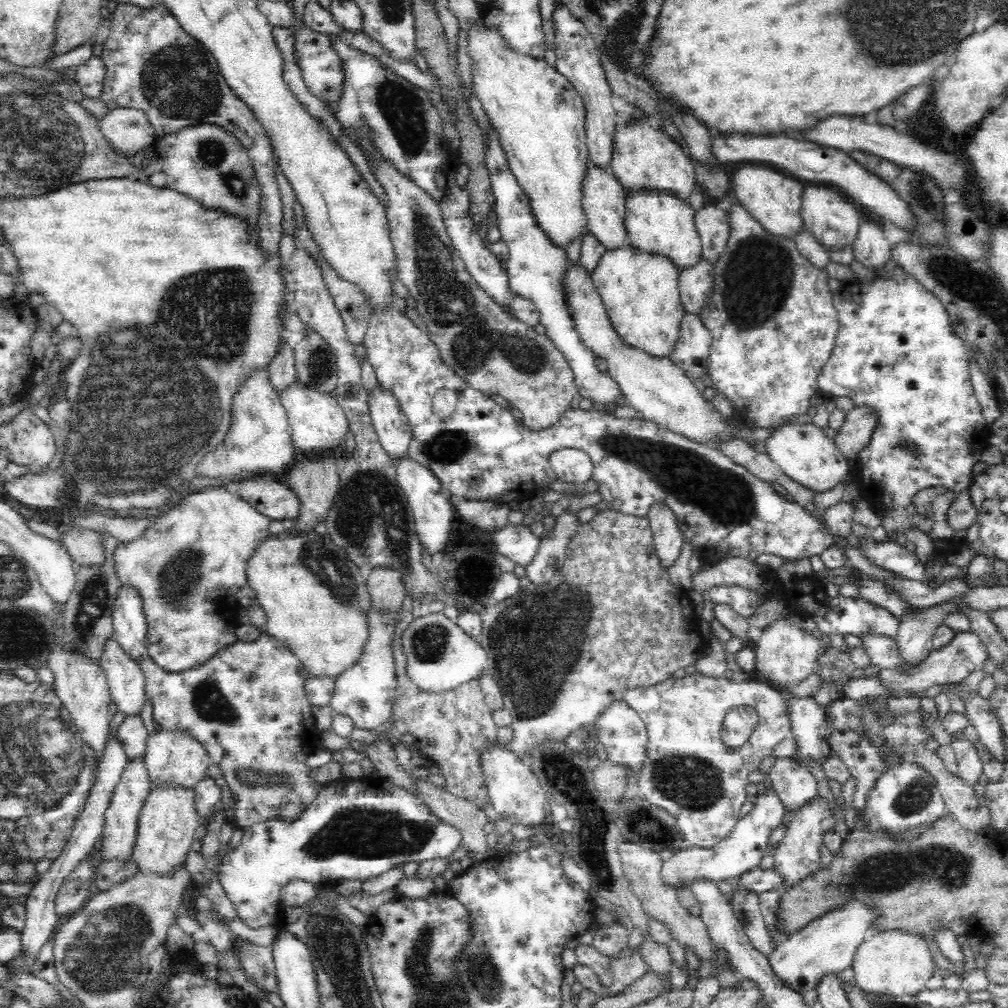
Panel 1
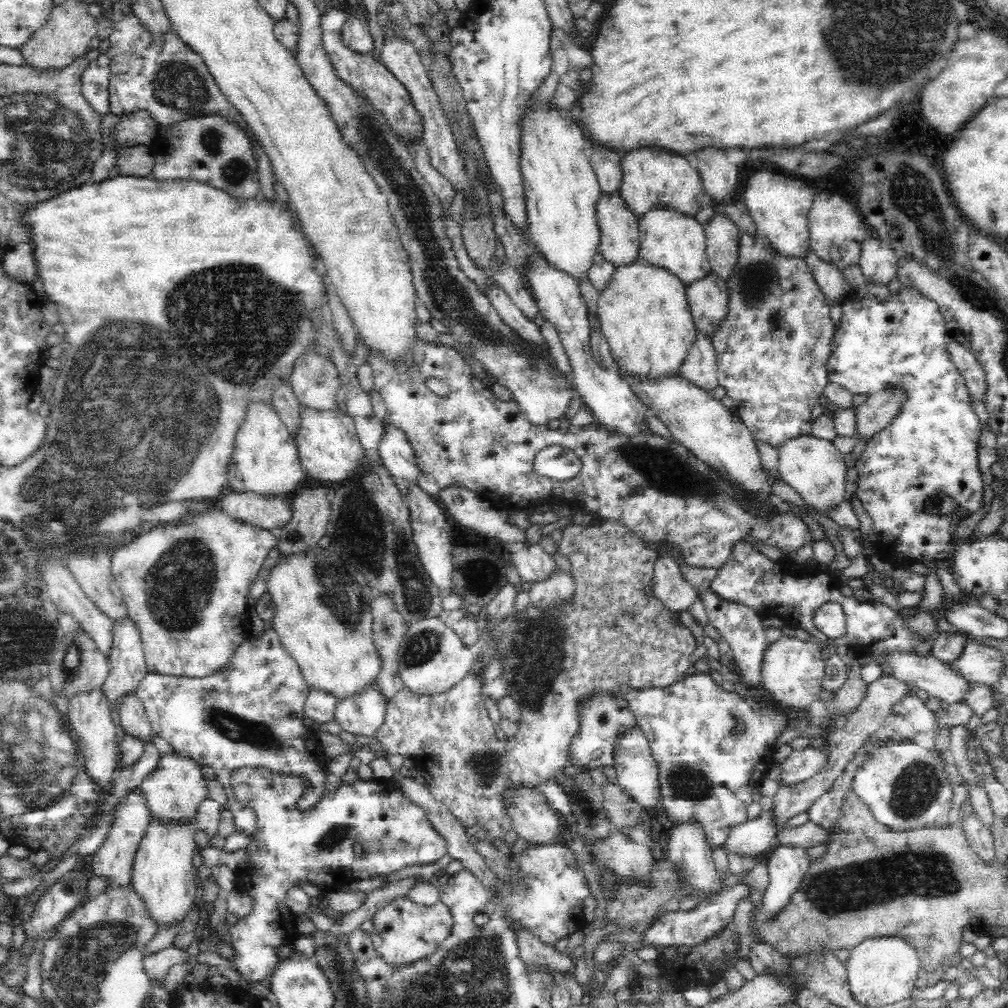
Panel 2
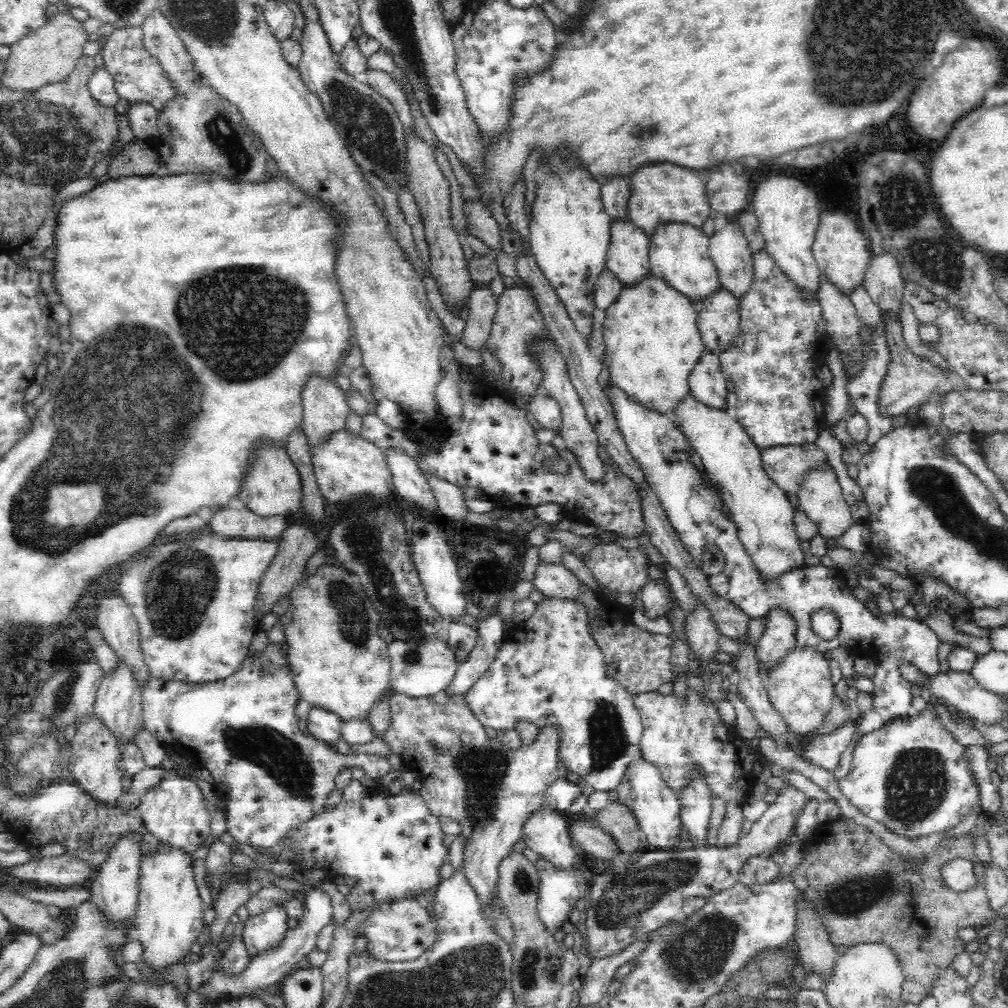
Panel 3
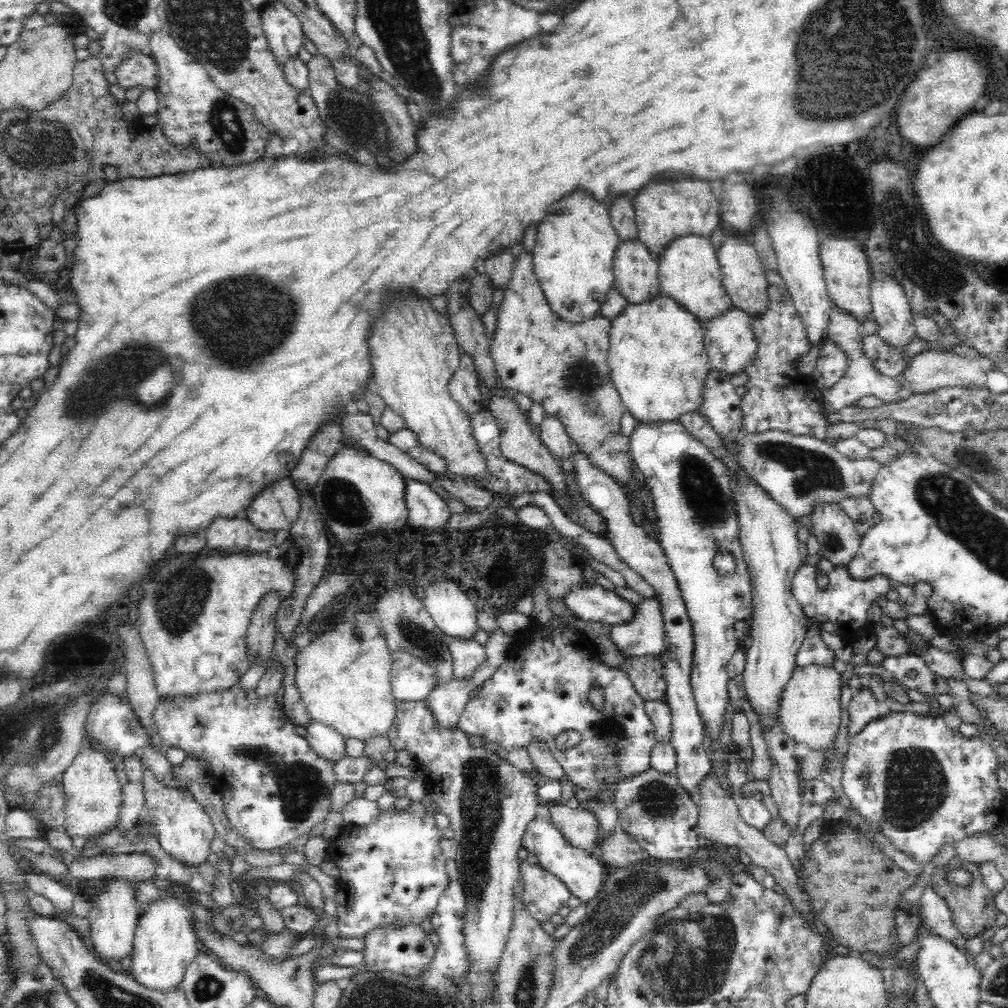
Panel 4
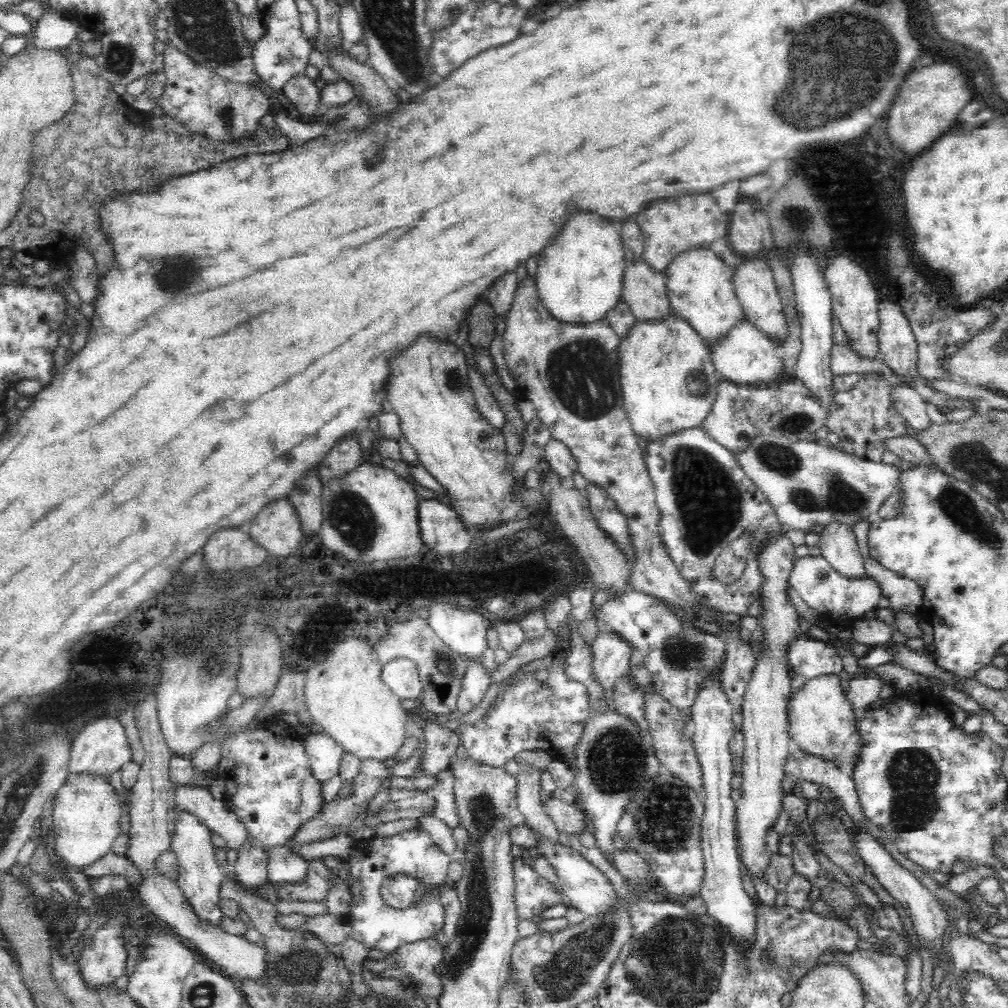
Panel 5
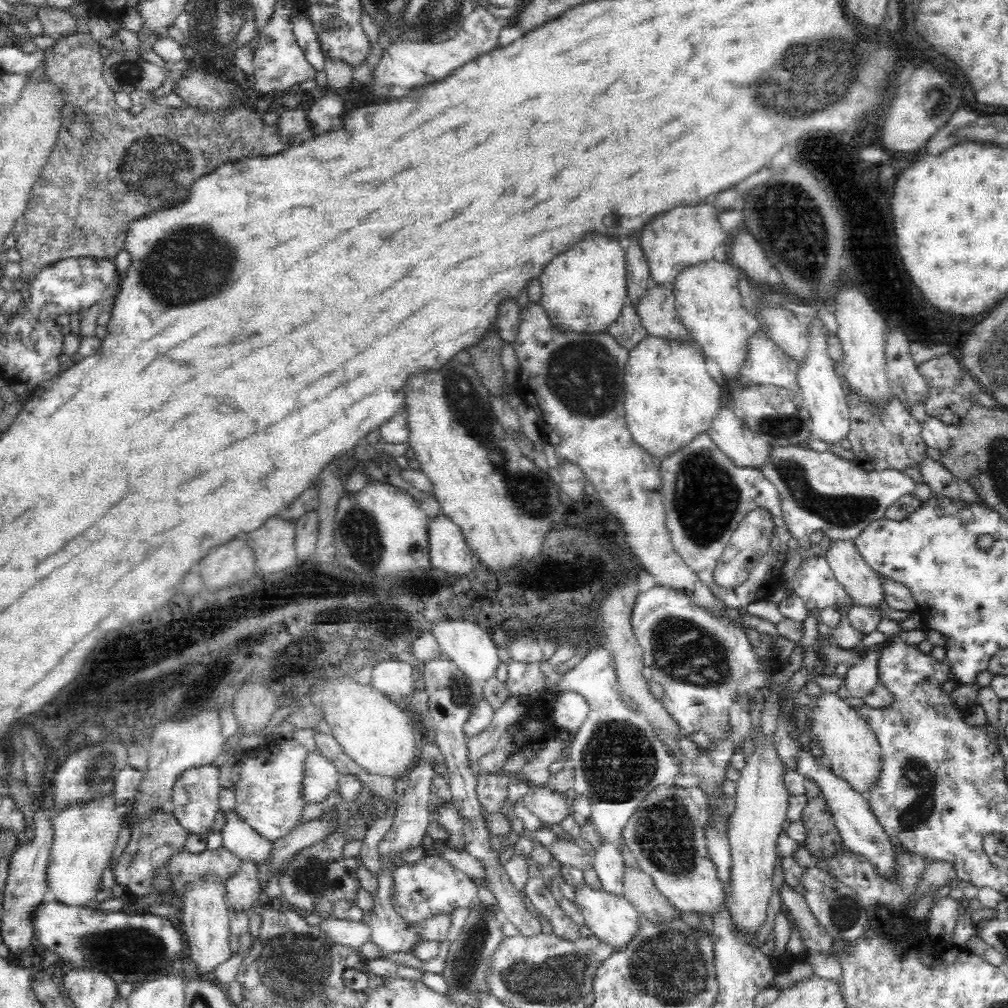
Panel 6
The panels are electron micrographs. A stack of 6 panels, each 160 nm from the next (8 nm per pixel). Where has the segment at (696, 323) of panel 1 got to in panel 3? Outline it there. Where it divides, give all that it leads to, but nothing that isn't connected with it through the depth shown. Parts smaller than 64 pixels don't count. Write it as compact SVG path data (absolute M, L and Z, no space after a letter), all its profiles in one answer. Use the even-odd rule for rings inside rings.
M706 349L702 352L688 375L688 384L689 392L698 401L717 410L727 410L726 379L720 368L719 356L714 352Z

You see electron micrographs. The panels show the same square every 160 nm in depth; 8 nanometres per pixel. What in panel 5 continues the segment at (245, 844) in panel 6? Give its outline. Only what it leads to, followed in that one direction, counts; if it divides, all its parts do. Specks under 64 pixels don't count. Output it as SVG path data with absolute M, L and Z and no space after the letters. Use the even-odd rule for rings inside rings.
M178 786L176 805L184 812L195 815L210 831L224 839L227 849L239 848L249 841L248 830L233 814L226 799L215 800L209 790ZM275 846L267 851L266 893L283 885L300 882L306 876L307 861L288 846Z

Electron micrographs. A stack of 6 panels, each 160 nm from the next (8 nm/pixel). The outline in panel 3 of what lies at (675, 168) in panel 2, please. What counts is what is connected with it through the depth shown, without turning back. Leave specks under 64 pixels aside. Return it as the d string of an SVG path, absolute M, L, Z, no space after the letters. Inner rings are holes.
M644 164L630 176L631 194L627 202L628 218L650 236L653 228L660 223L682 221L701 227L713 216L711 204L707 199L705 177L698 176L696 170L674 166L674 164Z

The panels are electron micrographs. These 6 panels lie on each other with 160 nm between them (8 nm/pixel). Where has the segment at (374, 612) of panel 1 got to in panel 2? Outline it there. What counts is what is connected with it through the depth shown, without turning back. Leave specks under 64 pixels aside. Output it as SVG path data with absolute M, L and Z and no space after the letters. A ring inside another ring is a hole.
M374 679L359 691L337 699L334 720L352 734L374 737L385 720L388 702Z

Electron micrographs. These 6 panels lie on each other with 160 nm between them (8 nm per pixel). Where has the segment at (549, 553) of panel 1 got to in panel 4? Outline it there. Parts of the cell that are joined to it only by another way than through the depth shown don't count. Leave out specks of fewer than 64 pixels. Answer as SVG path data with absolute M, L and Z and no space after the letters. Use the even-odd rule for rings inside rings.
M560 616L550 621L547 626L554 630L551 635L544 635L544 630L538 624L524 629L524 636L520 636L518 642L514 640L514 650L510 651L507 661L483 682L478 698L467 702L457 726L468 736L483 737L482 747L497 756L501 749L510 752L527 748L534 741L545 742L564 773L570 777L573 785L578 786L579 793L589 793L592 788L602 789L604 785L619 782L628 774L649 769L652 750L659 742L645 709L646 700L636 692L628 674L600 662L593 642L584 633L576 632L576 629L569 631L563 628L566 622L568 619ZM593 684L600 685L601 692L605 693L604 707L593 707L590 703L590 688ZM566 730L580 732L581 741L570 750L558 750L556 738Z

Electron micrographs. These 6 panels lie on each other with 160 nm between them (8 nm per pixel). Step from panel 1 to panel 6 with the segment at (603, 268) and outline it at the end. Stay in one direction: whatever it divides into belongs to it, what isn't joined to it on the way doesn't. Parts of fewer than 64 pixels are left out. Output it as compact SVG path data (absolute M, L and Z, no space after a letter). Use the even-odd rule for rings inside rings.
M649 335L629 352L624 373L625 420L634 442L648 451L652 458L663 459L692 442L696 435L706 433L721 408L724 389L712 381L704 367L703 350L692 340L668 340Z

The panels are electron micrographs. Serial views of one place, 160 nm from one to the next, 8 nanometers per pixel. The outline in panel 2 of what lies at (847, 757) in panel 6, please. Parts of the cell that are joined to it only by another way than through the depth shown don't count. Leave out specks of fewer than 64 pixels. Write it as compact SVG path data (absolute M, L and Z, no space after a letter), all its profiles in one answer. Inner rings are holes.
M784 634L774 642L767 643L762 654L761 684L768 697L779 706L796 712L804 712L822 692L826 653L821 645L800 640L798 636Z

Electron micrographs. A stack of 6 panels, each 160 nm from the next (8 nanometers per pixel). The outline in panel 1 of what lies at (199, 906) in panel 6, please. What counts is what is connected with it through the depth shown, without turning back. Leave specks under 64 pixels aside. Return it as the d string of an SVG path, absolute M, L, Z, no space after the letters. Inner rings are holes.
M160 727L150 732L145 740L145 764L151 783L179 783L194 790L194 786L208 773L208 752L192 733L174 727Z

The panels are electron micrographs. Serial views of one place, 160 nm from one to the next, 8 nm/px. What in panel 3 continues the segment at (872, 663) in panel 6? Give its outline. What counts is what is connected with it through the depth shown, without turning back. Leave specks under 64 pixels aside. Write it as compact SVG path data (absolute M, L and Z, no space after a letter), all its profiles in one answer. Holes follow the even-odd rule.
M853 719L852 722L840 726L832 732L822 735L815 734L815 738L806 744L806 748L802 752L802 759L804 758L804 761L812 766L832 773L839 765L841 754L845 752L856 736L856 732L858 732L858 727Z

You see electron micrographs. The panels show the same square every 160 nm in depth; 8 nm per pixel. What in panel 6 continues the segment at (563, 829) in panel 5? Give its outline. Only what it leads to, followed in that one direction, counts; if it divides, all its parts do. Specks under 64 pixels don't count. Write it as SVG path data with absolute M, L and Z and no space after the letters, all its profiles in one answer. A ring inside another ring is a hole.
M546 785L534 787L532 794L525 794L522 799L526 809L540 819L544 825L558 825L568 815L571 815L569 795L552 791Z

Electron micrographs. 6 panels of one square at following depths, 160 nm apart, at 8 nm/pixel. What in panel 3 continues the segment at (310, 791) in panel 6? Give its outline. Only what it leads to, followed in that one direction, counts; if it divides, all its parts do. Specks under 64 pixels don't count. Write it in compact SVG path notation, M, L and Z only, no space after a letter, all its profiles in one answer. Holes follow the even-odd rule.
M312 705L308 712L307 729L312 736L335 748L341 736L341 721L332 711Z

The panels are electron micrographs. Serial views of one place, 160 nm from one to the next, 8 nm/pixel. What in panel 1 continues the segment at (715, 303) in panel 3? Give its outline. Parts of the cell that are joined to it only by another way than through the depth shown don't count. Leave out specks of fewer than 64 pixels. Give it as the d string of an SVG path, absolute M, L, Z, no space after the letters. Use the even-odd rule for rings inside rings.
M698 259L693 265L682 267L679 272L679 294L682 306L684 306L686 313L699 315L712 294L713 263L706 259Z

